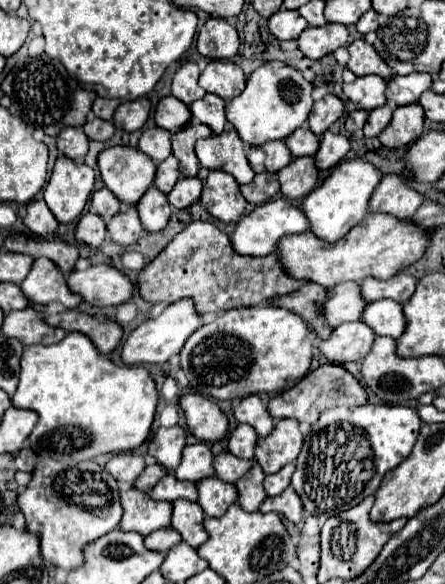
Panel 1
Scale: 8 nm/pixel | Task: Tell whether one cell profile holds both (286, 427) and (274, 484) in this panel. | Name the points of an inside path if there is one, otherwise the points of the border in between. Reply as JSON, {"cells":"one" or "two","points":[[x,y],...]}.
{"cells":"two","points":[[266,474],[276,473],[277,471],[279,471],[279,469],[281,469],[281,467],[284,467],[287,463],[296,462]]}

